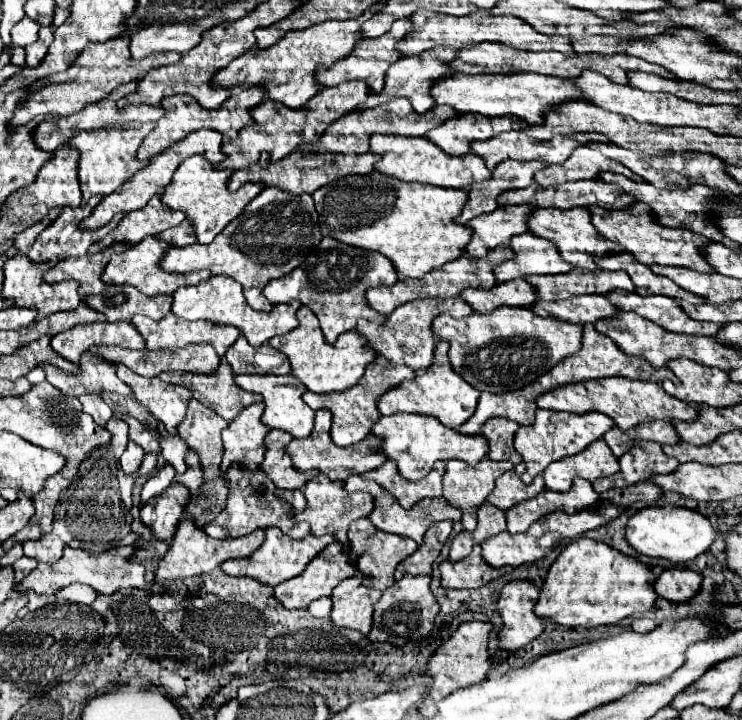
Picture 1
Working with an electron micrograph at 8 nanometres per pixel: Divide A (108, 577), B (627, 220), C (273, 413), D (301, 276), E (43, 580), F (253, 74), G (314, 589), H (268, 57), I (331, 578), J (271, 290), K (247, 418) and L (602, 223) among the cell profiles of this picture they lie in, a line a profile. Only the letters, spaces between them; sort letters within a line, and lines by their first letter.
A E
B L
C
D J
F H
G I
K

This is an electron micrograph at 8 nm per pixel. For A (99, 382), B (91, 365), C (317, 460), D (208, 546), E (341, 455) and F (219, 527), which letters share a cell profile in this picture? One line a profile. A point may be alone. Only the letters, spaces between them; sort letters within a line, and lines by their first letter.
A B
C E
D
F

